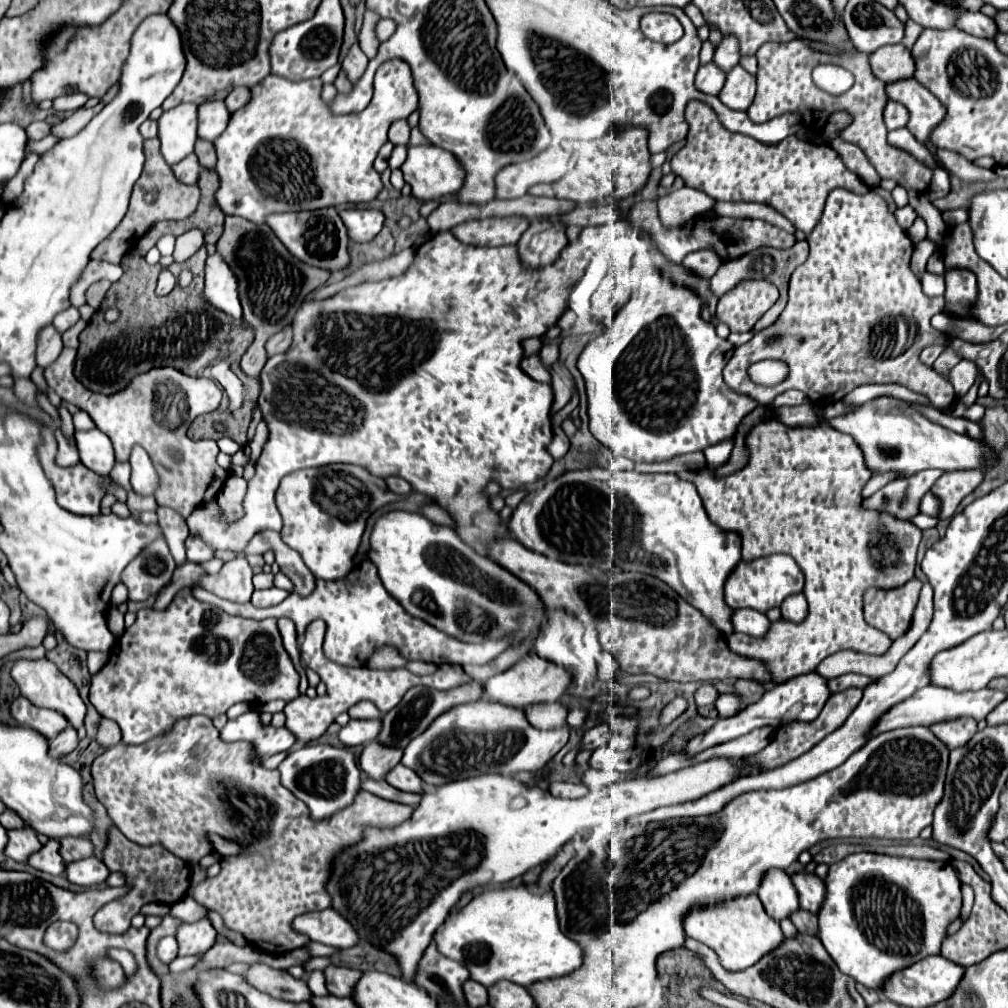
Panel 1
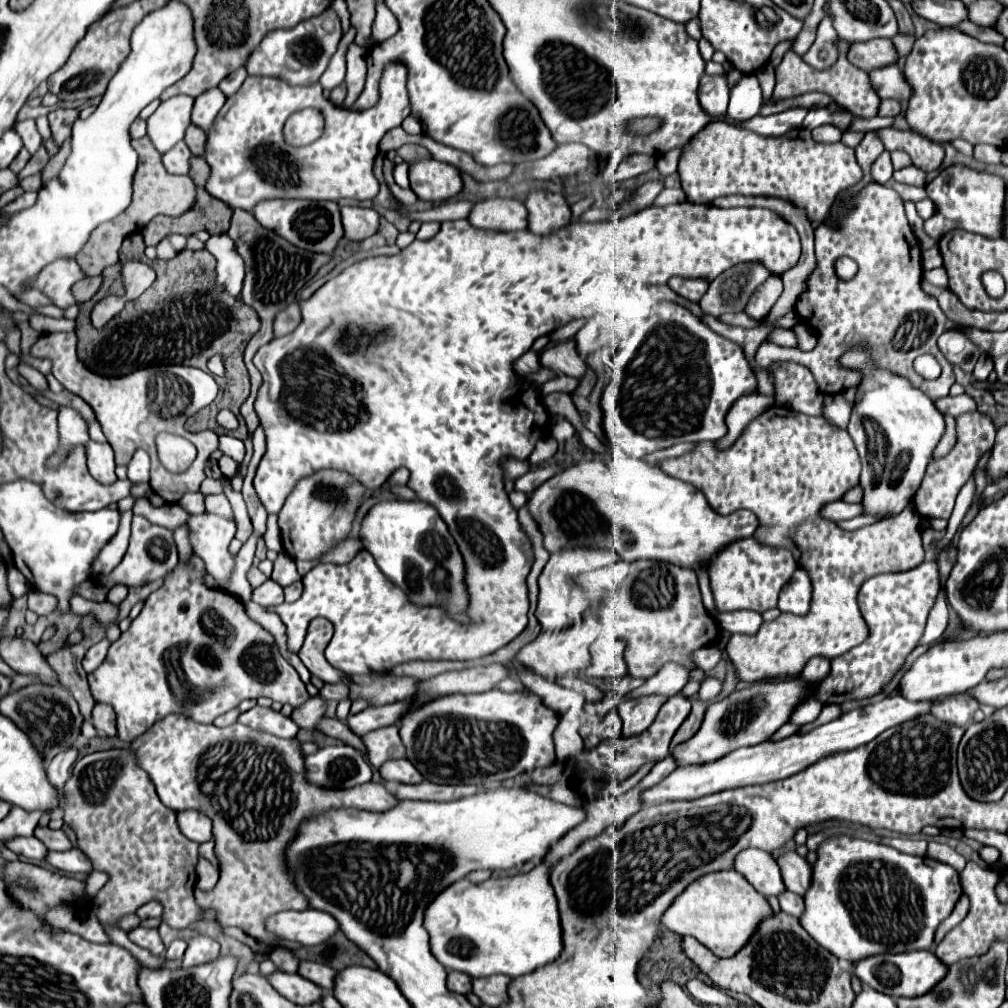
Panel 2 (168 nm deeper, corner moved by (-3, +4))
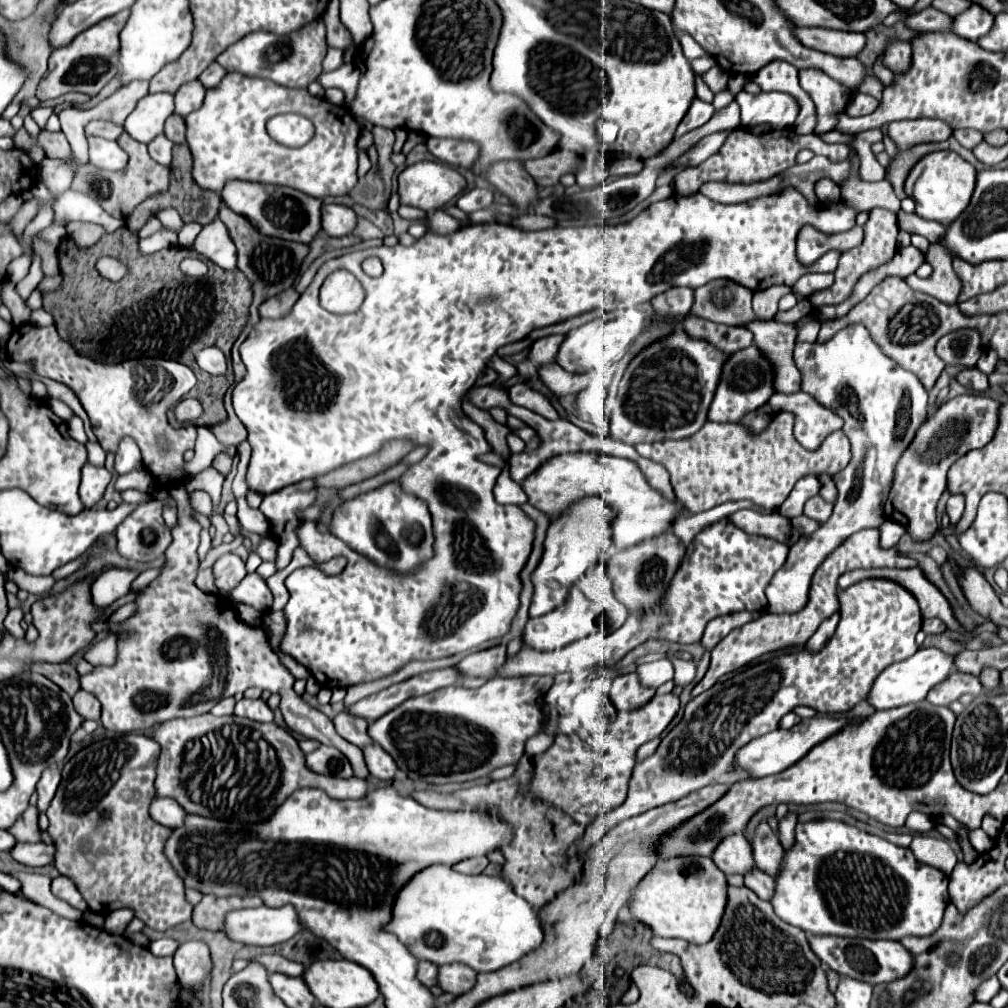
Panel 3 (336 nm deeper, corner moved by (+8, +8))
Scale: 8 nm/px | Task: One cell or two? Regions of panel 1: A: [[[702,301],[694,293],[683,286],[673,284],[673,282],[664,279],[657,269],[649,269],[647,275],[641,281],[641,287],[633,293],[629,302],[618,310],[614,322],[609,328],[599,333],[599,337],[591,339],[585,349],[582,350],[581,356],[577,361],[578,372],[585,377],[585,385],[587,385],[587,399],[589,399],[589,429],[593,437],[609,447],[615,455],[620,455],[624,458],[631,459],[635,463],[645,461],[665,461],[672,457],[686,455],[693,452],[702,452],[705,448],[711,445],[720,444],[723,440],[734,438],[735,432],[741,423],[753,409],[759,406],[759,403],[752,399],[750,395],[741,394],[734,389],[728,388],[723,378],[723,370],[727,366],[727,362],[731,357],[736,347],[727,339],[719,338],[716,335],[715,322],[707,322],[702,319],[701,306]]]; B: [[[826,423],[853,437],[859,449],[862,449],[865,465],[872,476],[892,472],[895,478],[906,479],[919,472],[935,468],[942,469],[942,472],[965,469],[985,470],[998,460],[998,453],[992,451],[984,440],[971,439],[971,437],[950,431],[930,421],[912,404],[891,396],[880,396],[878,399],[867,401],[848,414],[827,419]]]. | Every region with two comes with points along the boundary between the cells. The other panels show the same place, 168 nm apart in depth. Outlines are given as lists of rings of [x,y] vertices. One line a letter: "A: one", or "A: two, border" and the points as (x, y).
A: one
B: one

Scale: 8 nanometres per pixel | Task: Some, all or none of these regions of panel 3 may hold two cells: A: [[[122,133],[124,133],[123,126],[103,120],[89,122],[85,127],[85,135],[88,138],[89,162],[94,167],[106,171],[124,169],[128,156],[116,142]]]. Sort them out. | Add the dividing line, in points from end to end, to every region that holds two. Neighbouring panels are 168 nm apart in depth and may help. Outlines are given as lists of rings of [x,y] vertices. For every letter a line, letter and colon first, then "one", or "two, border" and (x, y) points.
A: two, border (88, 138), (92, 136), (113, 139), (115, 141)

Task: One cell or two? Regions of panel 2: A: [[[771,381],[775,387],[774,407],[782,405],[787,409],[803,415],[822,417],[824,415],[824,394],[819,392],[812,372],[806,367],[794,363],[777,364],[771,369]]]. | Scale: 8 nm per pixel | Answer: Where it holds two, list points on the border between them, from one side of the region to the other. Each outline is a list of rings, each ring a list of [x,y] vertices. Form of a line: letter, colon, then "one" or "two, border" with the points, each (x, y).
A: one

